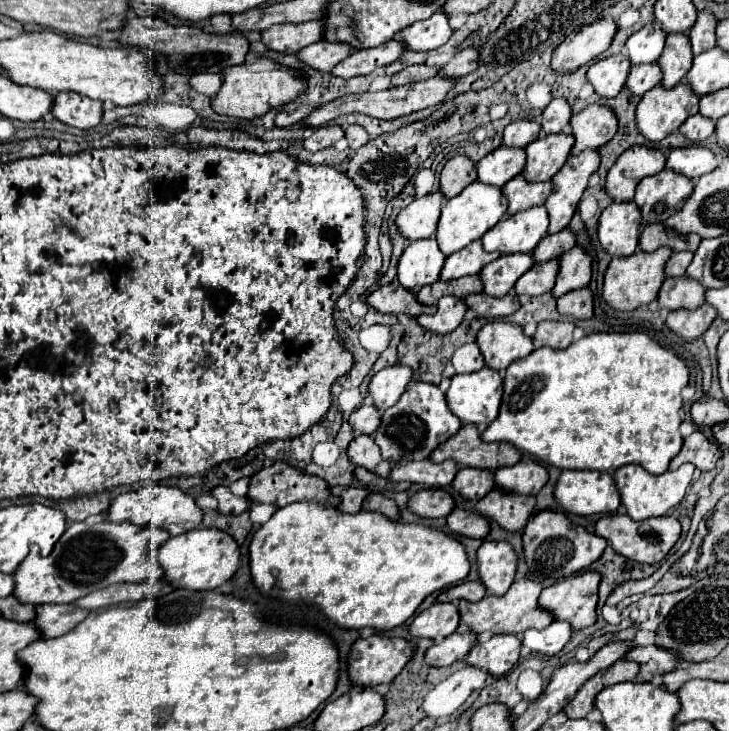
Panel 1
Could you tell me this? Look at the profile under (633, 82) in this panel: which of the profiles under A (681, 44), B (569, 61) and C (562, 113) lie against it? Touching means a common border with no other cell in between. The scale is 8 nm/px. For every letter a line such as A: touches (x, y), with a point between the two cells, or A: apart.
A: touches (660, 71)
B: apart
C: apart

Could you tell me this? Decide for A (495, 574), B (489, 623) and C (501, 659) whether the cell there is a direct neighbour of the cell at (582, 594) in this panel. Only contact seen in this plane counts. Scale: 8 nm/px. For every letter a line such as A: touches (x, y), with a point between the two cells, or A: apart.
A: apart
B: touches (541, 608)
C: apart

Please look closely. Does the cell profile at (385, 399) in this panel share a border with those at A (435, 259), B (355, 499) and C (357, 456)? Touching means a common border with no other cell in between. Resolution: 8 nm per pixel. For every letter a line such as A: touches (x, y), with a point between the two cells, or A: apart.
A: apart
B: apart
C: apart

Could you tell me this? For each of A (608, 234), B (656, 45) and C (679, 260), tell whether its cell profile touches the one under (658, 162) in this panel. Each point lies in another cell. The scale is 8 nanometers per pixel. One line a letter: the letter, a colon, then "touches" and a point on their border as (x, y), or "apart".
A: touches (623, 201)
B: apart
C: apart

